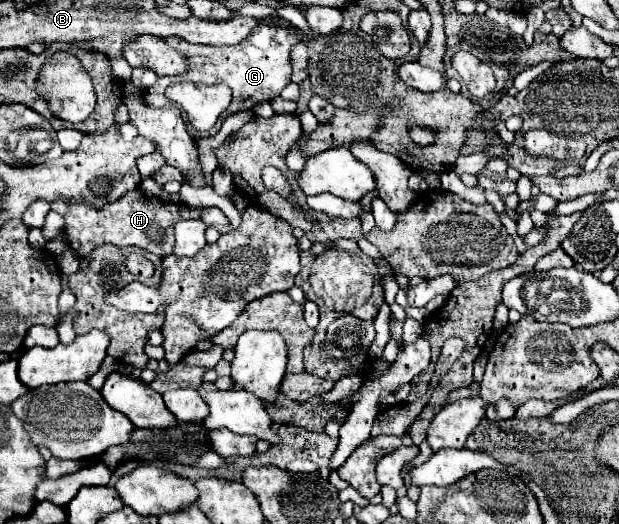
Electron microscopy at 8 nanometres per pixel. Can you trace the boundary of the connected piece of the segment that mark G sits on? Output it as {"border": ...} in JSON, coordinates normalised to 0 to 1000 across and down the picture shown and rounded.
{"border":[[[420,38],[414,53],[414,80],[404,73],[391,76],[378,88],[323,88],[304,84],[300,76],[288,76],[284,69],[268,73],[268,84],[278,88],[300,111],[304,134],[288,145],[258,145],[252,160],[229,176],[229,191],[246,206],[265,202],[265,172],[281,156],[320,156],[320,160],[365,160],[375,168],[375,198],[372,218],[407,210],[414,195],[433,195],[446,187],[462,160],[468,160],[468,92],[481,84],[481,57],[443,53],[433,38]]]}

